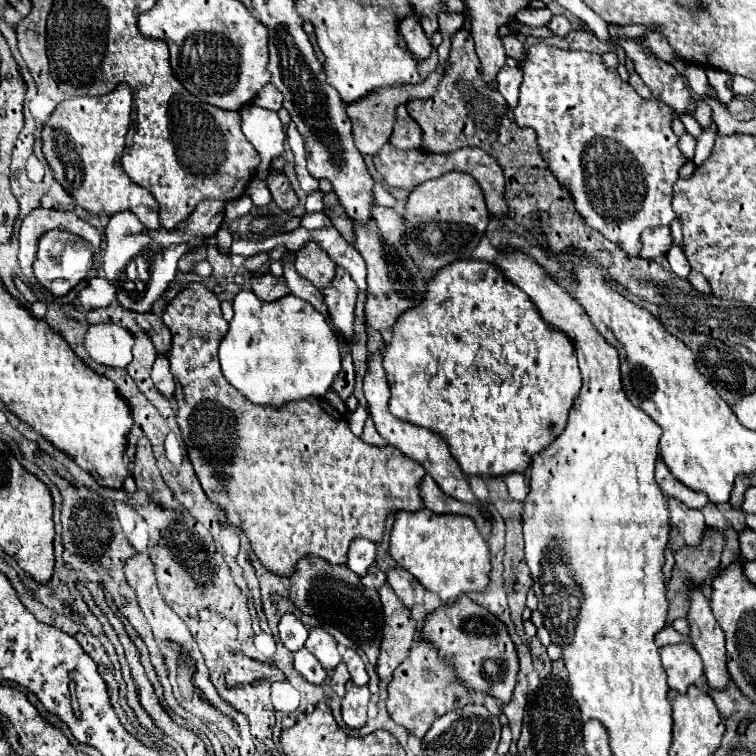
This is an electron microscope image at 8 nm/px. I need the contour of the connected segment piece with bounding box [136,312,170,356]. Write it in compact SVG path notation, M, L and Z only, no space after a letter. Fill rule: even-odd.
M146 312L146 314L136 314L136 322L138 322L140 328L146 330L146 334L154 342L156 350L166 356L168 346L170 346L170 330L164 326L162 318L156 316L154 312Z

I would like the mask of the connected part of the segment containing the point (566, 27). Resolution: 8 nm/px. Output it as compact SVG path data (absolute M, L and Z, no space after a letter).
M552 16L548 28L556 34L556 36L566 36L572 30L572 24L564 18L564 16Z

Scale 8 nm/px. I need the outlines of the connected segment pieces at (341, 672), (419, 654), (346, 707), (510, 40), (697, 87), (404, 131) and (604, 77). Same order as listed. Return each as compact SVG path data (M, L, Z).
M340 662L340 664L332 670L332 674L330 674L330 686L332 686L332 690L334 690L340 698L344 696L344 684L346 684L348 680L350 680L350 674L348 674L344 662Z
M420 636L420 640L416 640L414 646L410 648L406 660L394 670L392 682L388 684L386 706L390 718L396 724L404 726L410 734L422 738L436 718L448 714L448 710L464 708L468 702L474 702L476 692L468 690L464 682L456 676L456 670L452 668L454 668L452 662L440 656L438 648L432 646L430 640L424 640Z
M348 682L346 696L342 698L342 718L350 728L362 728L366 724L366 710L370 702L368 686L356 686Z
M504 36L502 38L502 44L504 44L504 48L506 48L506 54L510 56L510 58L514 58L514 60L518 60L518 62L522 62L524 60L524 44L516 38L516 36Z
M687 64L685 69L685 78L689 84L689 87L696 92L701 97L709 96L711 98L716 99L722 106L726 106L722 100L720 100L717 96L715 90L713 90L708 82L705 70L698 66L693 66L692 64Z
M402 104L398 108L398 120L394 126L394 134L390 138L390 144L404 150L416 150L422 148L422 128L418 122L406 112L406 106Z
M538 42L528 48L522 70L524 80L514 108L516 124L536 132L536 142L548 170L556 176L560 186L570 192L576 212L584 222L610 242L616 242L628 258L638 258L642 232L646 228L670 226L676 218L670 204L672 188L678 180L678 170L686 164L686 158L680 154L678 136L672 132L674 110L656 98L640 98L616 72L604 70L598 54L560 50Z

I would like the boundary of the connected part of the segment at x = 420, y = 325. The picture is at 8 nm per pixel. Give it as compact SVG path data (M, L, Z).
M472 258L472 260L452 262L446 268L438 270L428 284L424 302L420 306L404 312L396 320L392 330L394 330L394 336L384 352L384 370L386 370L388 386L392 392L390 412L396 418L402 418L410 424L416 424L416 426L422 426L422 428L428 428L428 430L440 434L448 442L452 456L458 460L458 464L466 476L490 478L490 476L506 476L510 472L524 472L526 466L532 462L532 456L538 454L540 450L544 450L546 446L550 446L552 438L558 438L560 430L564 430L570 408L582 386L582 376L580 376L578 362L576 362L576 350L566 334L562 334L560 330L552 328L548 322L542 320L542 316L538 314L532 300L514 282L510 282L496 264Z

